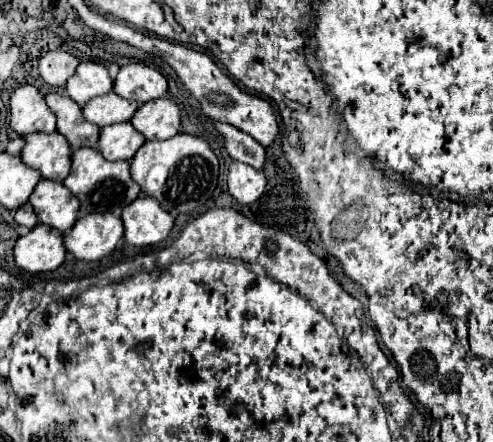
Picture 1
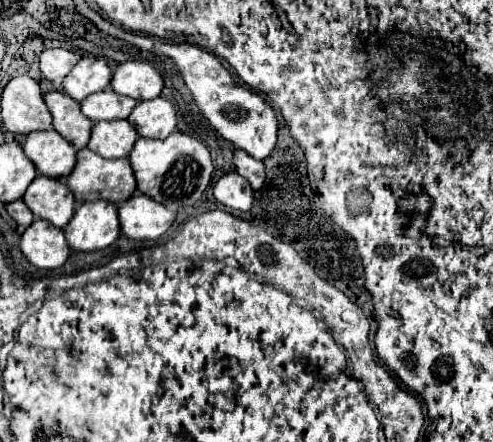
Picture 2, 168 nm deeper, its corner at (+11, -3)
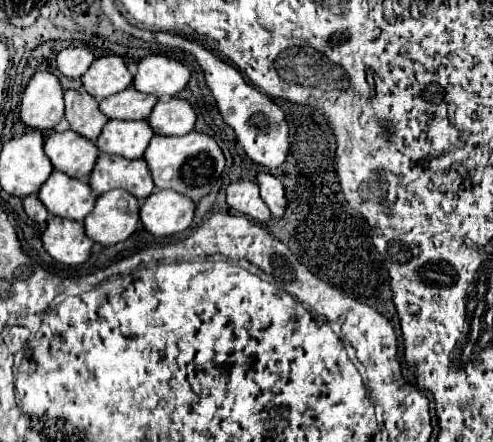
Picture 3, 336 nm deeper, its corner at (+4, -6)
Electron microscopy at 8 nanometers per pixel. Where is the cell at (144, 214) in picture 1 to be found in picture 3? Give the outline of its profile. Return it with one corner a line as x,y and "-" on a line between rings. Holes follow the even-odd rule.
154,190
140,206
144,230
158,238
184,232
192,224
192,216
194,202
174,190

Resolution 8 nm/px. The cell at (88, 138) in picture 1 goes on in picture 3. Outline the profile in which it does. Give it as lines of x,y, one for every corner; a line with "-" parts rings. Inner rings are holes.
66,90
64,102
66,102
66,120
70,124
70,130
88,140
96,140
104,124
108,122
108,118
100,114
98,102
84,90

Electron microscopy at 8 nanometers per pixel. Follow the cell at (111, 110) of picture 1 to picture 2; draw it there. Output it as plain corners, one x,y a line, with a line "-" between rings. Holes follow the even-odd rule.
105,89
81,101
81,111
93,121
111,121
111,119
127,119
135,105
137,105
135,99
117,95
113,89

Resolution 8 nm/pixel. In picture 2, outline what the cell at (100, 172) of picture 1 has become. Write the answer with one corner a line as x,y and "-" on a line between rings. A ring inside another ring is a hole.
87,147
77,153
77,165
75,165
73,173
67,177
67,185
75,193
77,203
95,201
95,199
109,199
109,201
121,205
137,189
135,175
133,175
129,159
105,159
97,153
93,153
93,151
89,151

